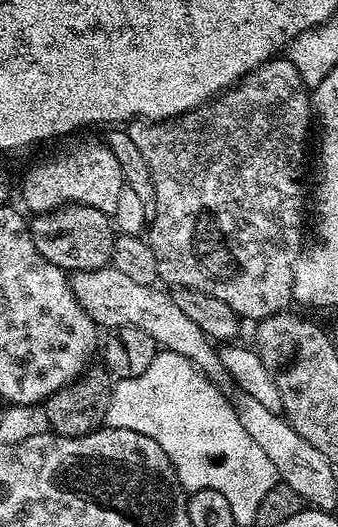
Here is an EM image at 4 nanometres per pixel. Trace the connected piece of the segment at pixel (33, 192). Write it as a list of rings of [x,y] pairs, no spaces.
[[[76,142],[69,150],[30,167],[20,186],[20,198],[24,201],[23,209],[32,210],[33,215],[77,202],[80,206],[98,208],[102,213],[112,216],[118,205],[118,192],[125,184],[124,170],[110,147],[100,142]]]

